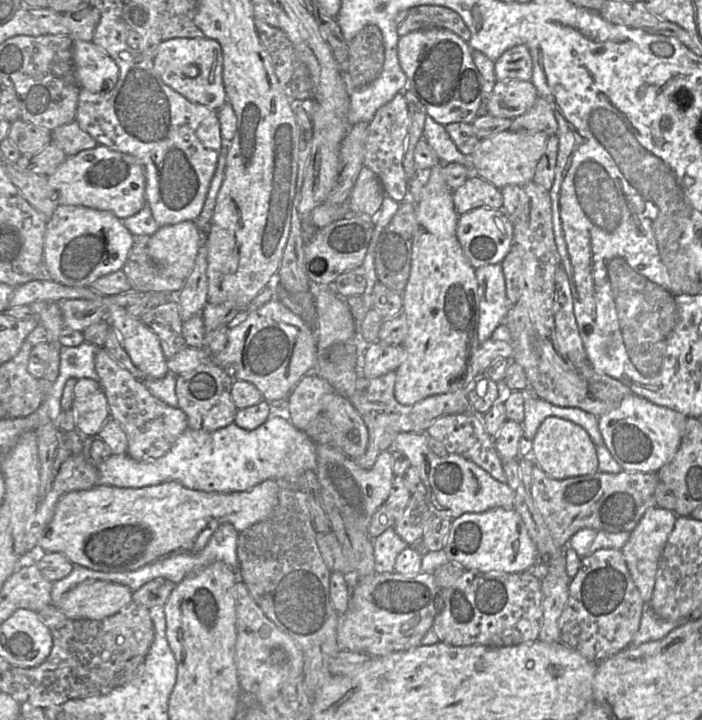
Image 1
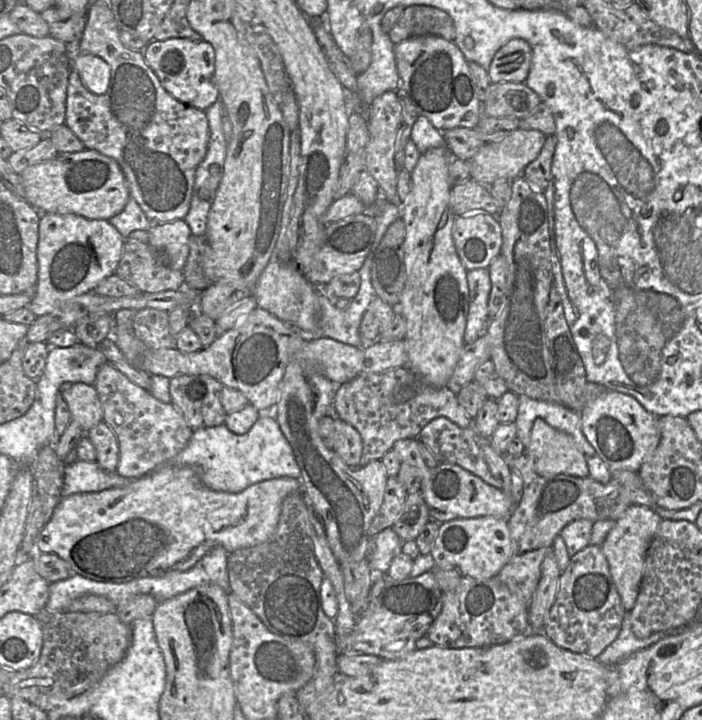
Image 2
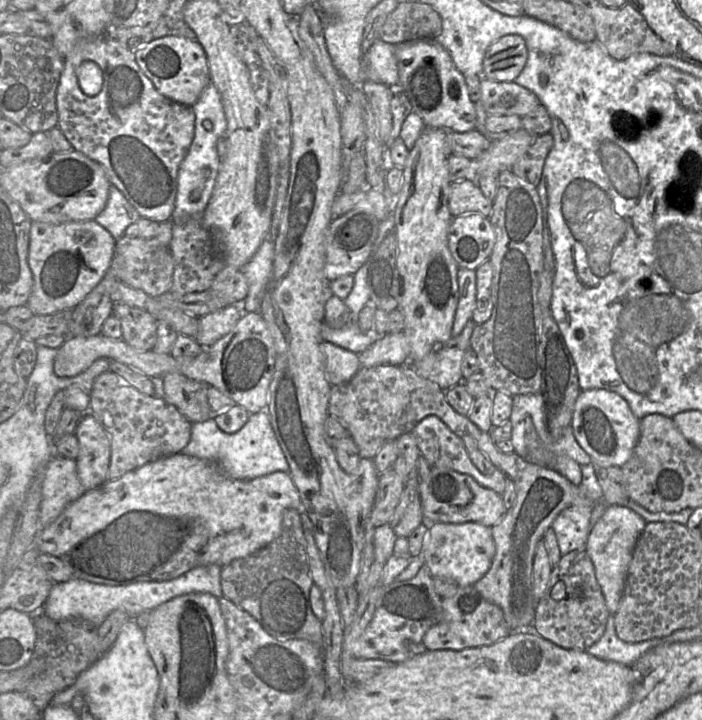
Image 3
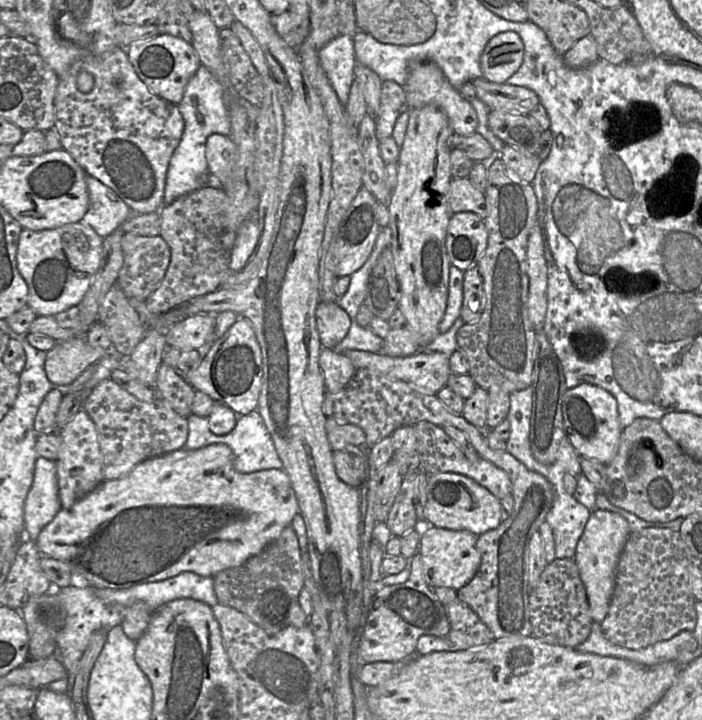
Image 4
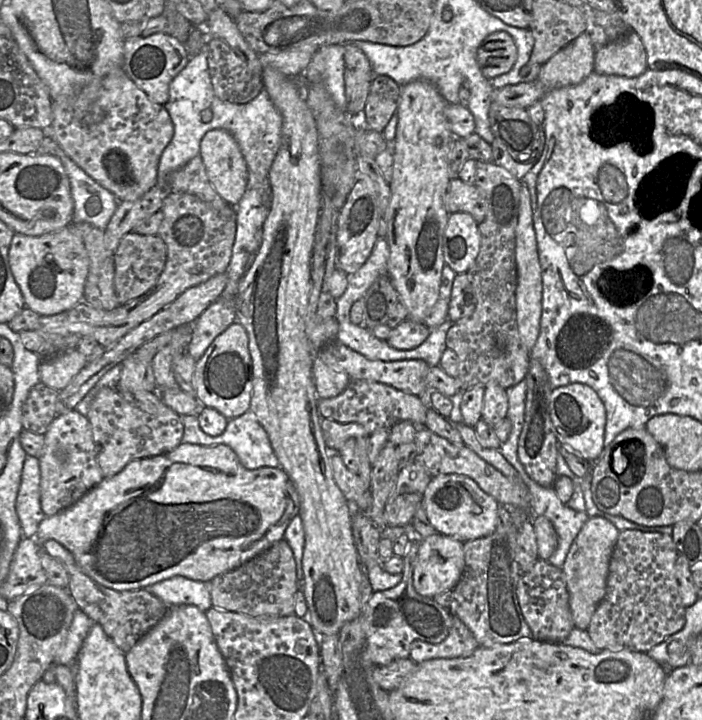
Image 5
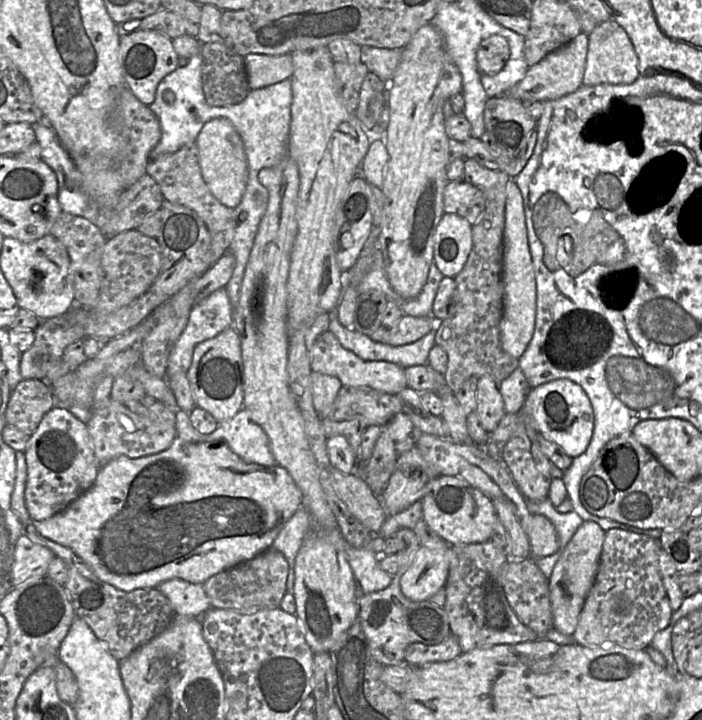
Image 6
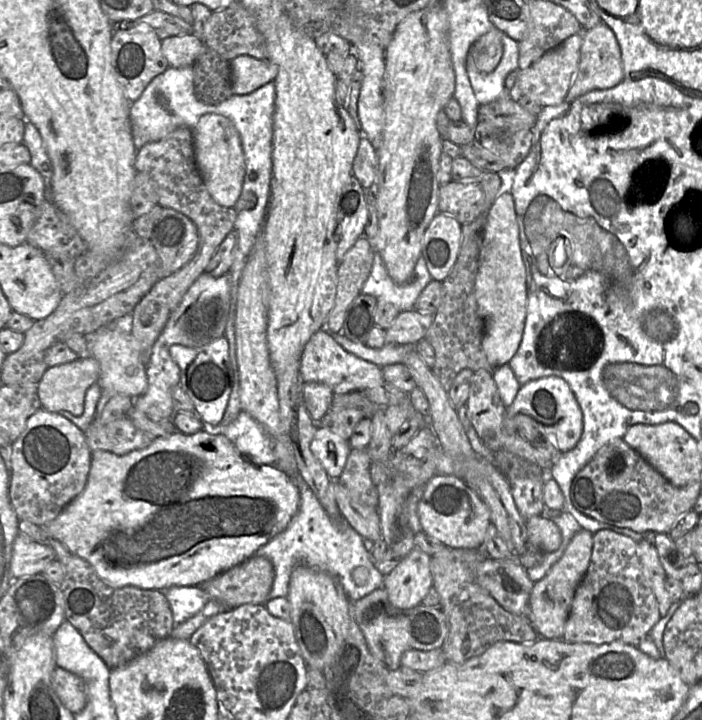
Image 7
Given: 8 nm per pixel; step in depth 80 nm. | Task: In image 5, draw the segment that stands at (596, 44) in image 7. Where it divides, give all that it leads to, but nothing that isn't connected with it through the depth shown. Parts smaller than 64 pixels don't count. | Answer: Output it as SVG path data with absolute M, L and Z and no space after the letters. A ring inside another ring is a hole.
M629 31L620 39L595 50L594 72L597 74L635 78L647 68L642 40L634 31Z

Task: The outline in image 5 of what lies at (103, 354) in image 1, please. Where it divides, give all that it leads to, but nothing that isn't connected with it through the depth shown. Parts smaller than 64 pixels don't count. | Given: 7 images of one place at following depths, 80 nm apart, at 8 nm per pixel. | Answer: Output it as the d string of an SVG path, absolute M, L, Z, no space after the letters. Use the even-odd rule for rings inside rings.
M104 387L96 393L87 418L103 478L118 474L132 460L168 453L182 443L182 416L169 407L160 415L144 412L126 402L115 388Z

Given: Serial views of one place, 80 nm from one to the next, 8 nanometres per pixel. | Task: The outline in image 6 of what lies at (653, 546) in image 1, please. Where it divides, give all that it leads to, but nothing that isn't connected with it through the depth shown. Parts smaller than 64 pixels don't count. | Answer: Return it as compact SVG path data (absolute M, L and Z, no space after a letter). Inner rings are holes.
M585 521L576 530L548 577L553 629L572 635L585 599L593 586L599 567L606 531L593 521Z

